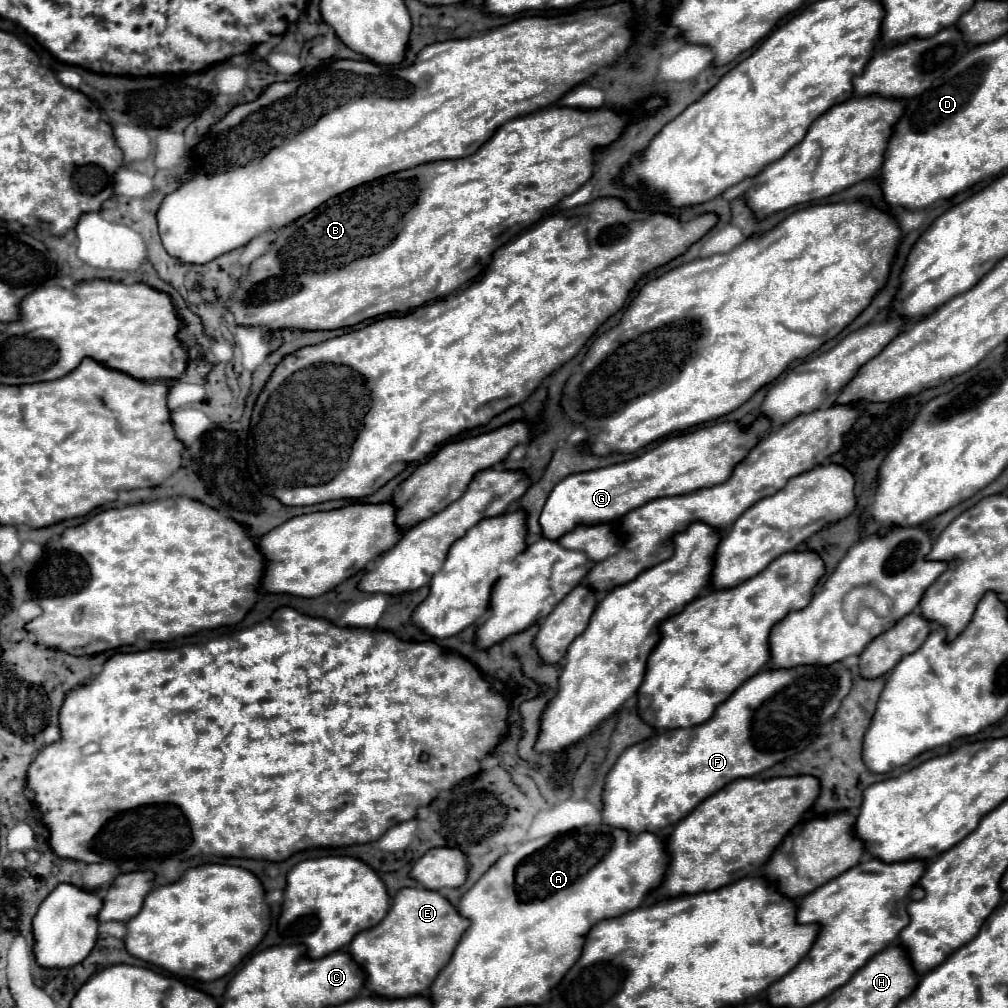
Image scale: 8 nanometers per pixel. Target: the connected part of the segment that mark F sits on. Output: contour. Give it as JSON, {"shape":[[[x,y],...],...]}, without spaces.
{"shape":[[[841,661],[831,665],[799,665],[793,669],[763,669],[747,679],[735,697],[719,705],[719,711],[701,725],[689,729],[665,729],[629,749],[617,759],[603,787],[603,823],[631,833],[659,833],[661,829],[679,823],[701,801],[723,789],[727,783],[753,777],[763,769],[803,751],[813,743],[815,735],[839,711],[843,699],[853,689],[853,673]]]}

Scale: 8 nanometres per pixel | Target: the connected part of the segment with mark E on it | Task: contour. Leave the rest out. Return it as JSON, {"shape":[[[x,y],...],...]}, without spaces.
{"shape":[[[405,887],[397,891],[387,917],[379,925],[361,931],[347,951],[365,969],[365,987],[375,995],[389,999],[427,995],[435,975],[449,963],[465,929],[467,919],[439,891]]]}

